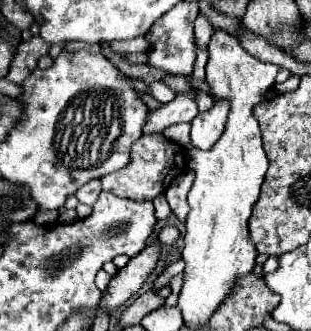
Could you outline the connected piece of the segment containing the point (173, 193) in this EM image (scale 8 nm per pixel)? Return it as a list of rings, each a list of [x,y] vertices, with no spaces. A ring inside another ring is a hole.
[[[185,169],[179,177],[175,177],[169,185],[169,189],[165,191],[165,197],[171,205],[171,211],[177,215],[179,221],[185,221],[187,219],[187,213],[189,213],[189,205],[187,205],[187,193],[193,185],[193,179],[195,179],[195,171],[193,169]]]

